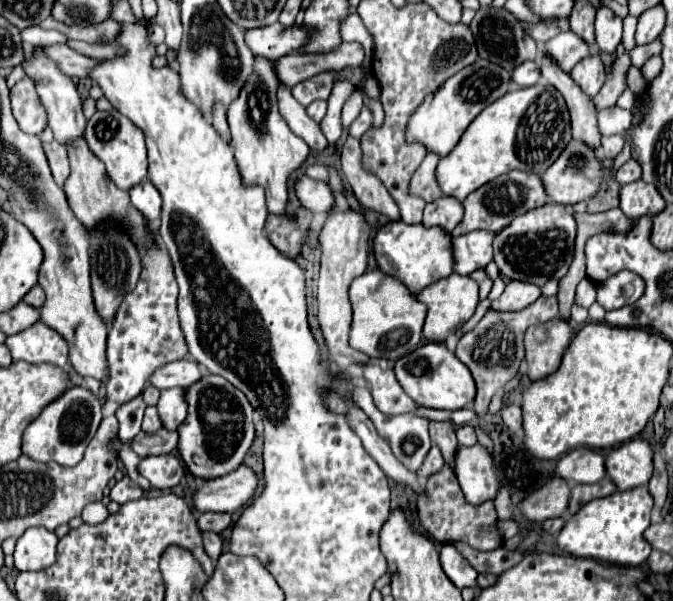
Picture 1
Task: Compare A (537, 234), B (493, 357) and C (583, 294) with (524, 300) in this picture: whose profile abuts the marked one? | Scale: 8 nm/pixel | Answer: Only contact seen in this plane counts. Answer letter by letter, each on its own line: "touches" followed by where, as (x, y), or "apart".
A: touches (525, 282)
B: touches (515, 311)
C: apart

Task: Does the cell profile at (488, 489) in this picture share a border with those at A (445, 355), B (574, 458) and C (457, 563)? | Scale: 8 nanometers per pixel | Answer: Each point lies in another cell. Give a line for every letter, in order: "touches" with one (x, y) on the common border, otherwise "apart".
A: apart
B: apart
C: apart

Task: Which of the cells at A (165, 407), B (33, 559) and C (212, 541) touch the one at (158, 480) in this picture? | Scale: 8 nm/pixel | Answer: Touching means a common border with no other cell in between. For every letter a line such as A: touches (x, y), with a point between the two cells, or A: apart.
A: apart
B: apart
C: apart

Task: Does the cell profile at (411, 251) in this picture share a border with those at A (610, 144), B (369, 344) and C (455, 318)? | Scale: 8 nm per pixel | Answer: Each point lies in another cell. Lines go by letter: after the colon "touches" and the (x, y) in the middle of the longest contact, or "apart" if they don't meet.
A: apart
B: touches (395, 278)
C: touches (434, 281)

